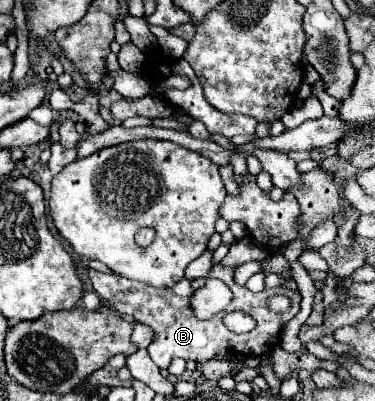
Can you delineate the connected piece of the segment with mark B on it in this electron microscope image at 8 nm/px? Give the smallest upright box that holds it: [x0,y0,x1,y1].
[89,265,301,367]

